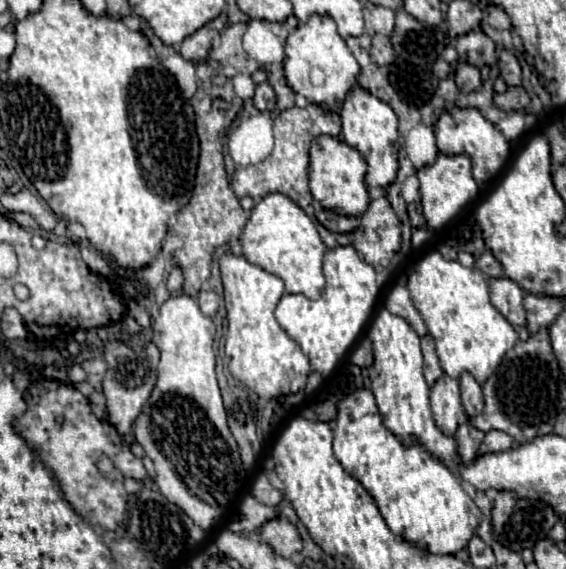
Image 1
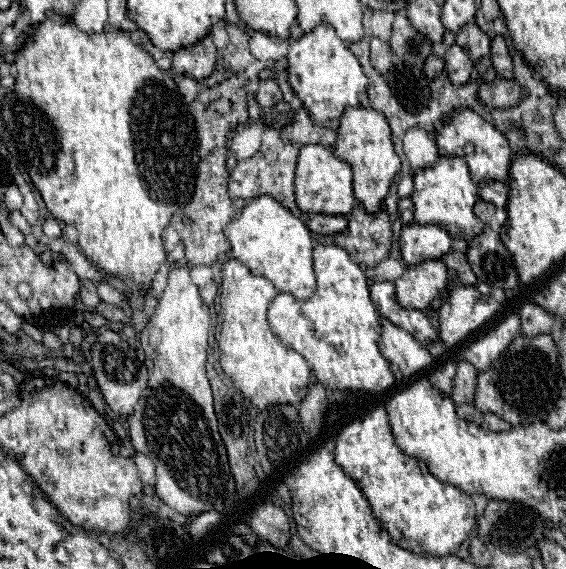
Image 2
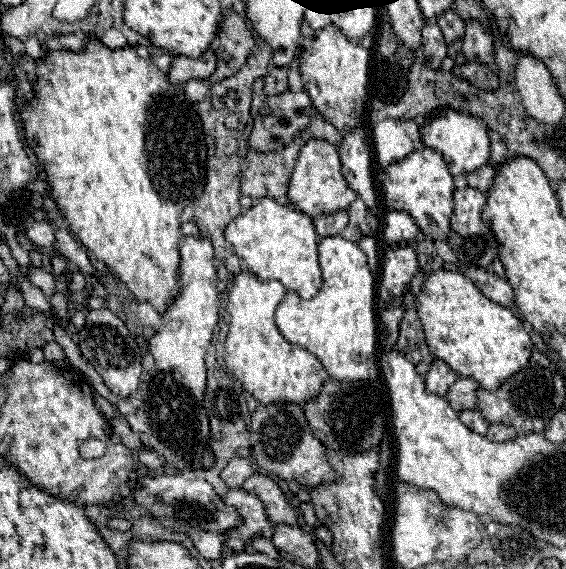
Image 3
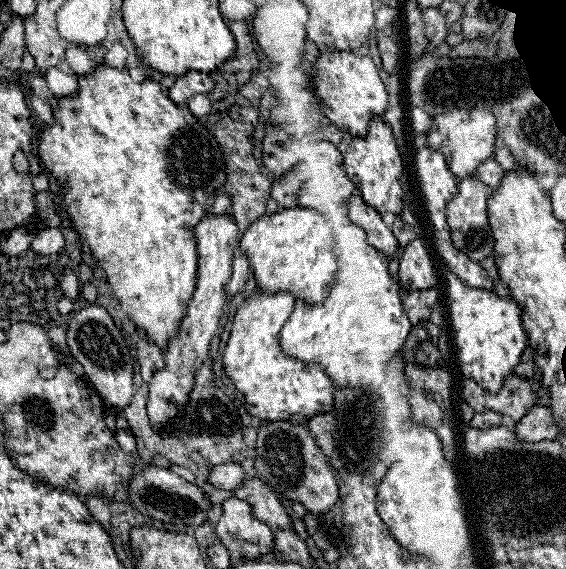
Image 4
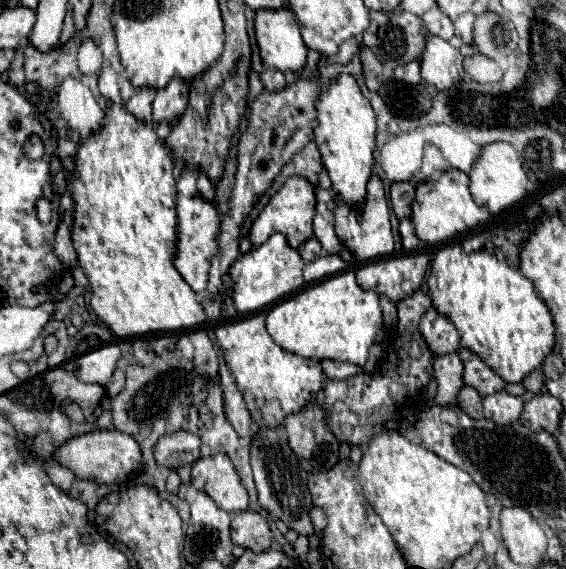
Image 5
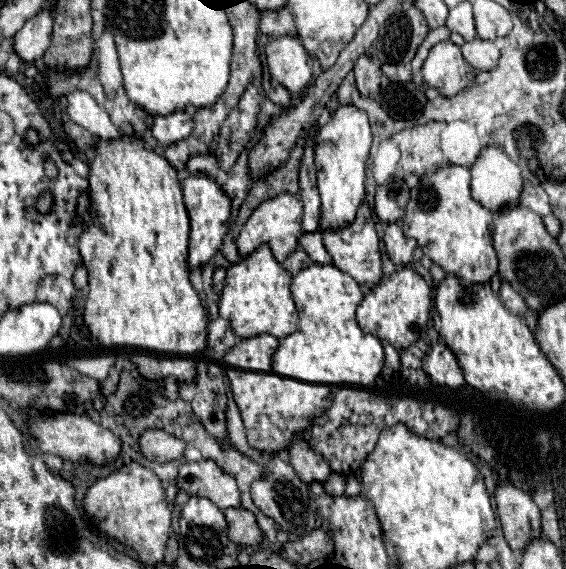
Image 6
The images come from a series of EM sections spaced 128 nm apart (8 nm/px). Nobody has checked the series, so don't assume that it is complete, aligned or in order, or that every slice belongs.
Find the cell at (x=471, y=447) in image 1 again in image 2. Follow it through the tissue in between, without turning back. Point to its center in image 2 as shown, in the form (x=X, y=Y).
(x=468, y=412)

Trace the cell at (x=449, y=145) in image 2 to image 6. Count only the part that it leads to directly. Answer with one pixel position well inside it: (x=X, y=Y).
(x=496, y=180)

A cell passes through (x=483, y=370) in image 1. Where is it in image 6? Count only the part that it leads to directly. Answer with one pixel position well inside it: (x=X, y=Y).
(x=497, y=357)

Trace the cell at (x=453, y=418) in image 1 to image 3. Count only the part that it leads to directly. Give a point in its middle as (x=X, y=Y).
(x=441, y=377)

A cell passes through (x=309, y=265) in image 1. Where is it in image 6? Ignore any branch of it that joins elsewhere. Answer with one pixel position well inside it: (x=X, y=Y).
(x=257, y=301)

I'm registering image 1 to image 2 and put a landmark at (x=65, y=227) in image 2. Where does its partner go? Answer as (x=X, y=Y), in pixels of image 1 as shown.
(x=67, y=226)

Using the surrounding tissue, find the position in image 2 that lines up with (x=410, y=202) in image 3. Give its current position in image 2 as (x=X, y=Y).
(x=438, y=217)

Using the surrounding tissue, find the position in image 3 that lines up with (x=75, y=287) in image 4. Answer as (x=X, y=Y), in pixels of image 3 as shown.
(x=83, y=291)

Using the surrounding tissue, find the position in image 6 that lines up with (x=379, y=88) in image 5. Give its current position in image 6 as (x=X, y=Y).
(x=377, y=87)

